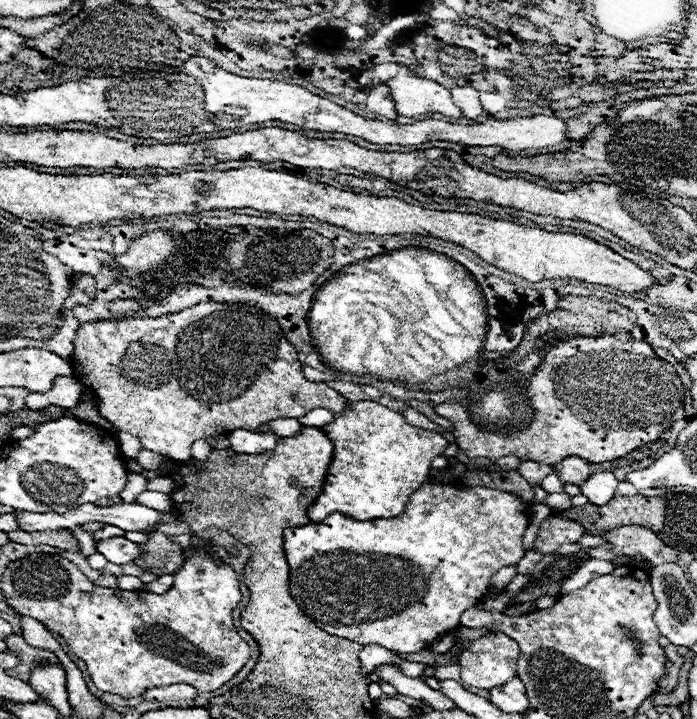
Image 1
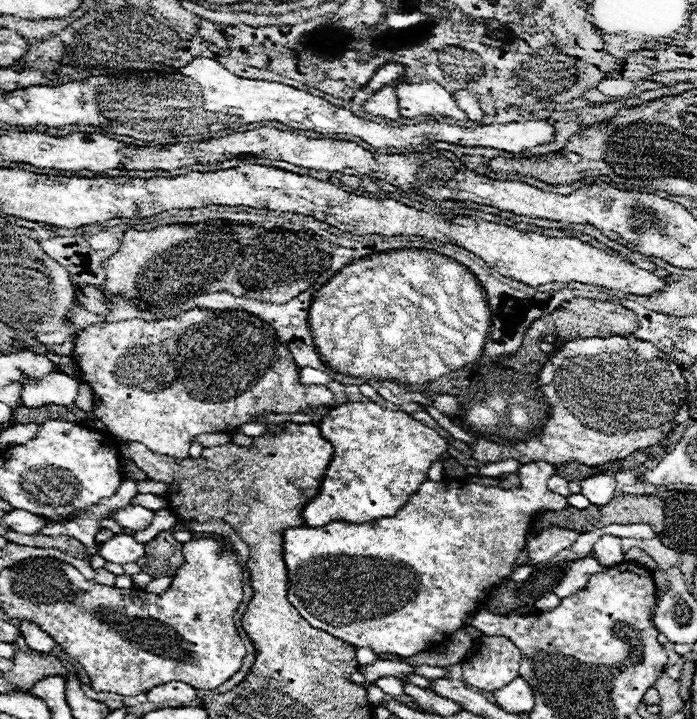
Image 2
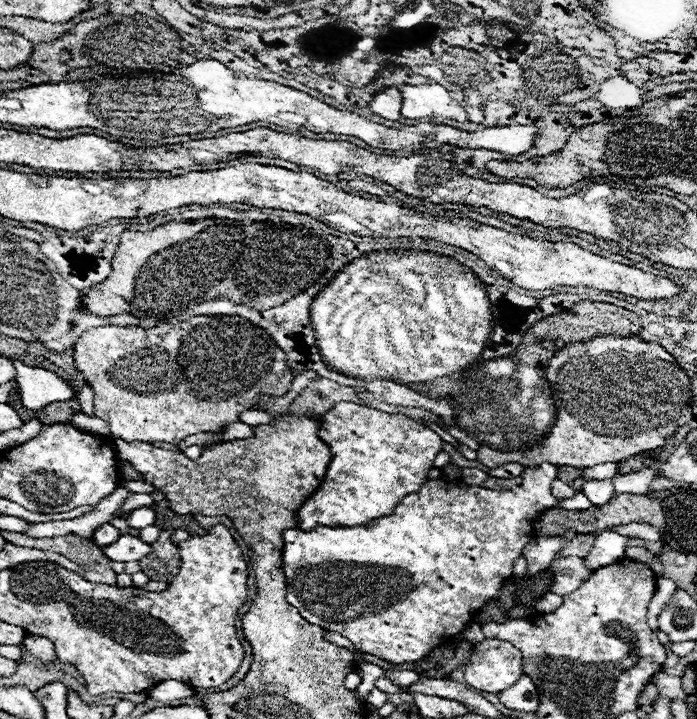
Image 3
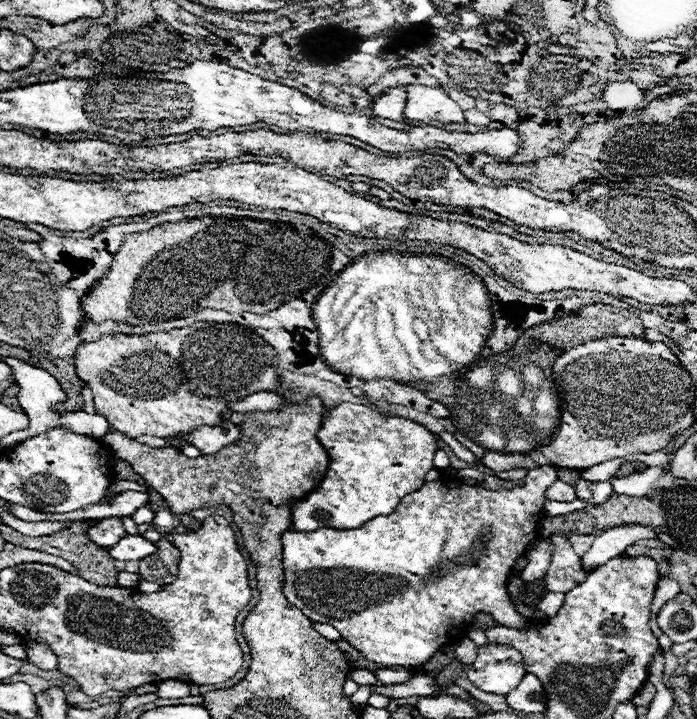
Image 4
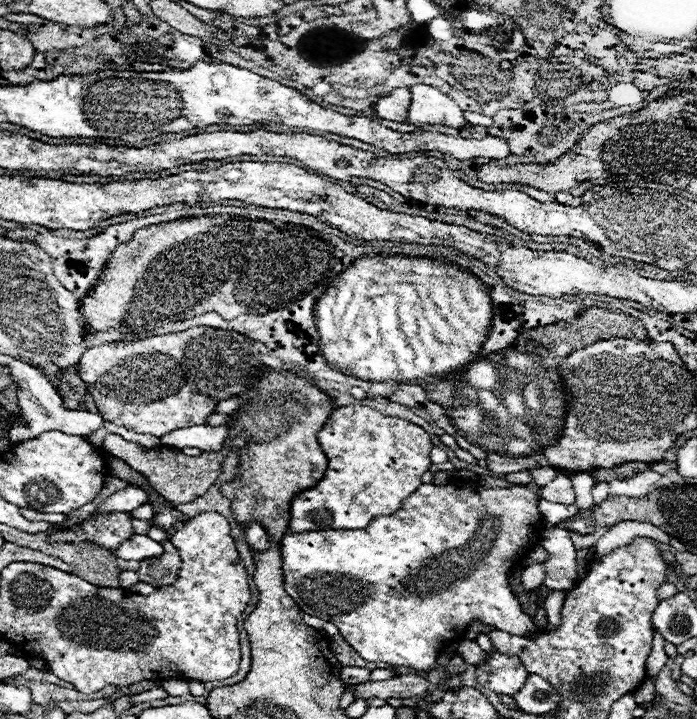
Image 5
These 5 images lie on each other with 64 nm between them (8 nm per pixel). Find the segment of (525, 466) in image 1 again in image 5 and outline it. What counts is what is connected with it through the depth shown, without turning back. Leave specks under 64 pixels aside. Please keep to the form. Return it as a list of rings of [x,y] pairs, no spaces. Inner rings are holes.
[[[544,466],[530,470],[530,476],[532,482],[528,486],[512,488],[482,488],[476,482],[460,484],[460,479],[444,486],[422,484],[402,502],[400,510],[374,518],[362,530],[284,534],[284,590],[306,614],[332,622],[340,630],[340,636],[364,660],[384,662],[388,666],[430,670],[444,644],[459,637],[476,618],[510,634],[538,634],[532,618],[520,610],[520,602],[510,590],[508,572],[539,541],[543,526],[538,492],[558,472]]]

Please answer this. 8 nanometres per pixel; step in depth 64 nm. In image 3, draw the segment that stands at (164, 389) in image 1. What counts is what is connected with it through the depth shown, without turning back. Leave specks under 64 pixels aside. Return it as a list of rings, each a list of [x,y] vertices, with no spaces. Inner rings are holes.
[[[192,316],[186,322],[176,322],[176,324],[160,324],[154,328],[140,328],[140,326],[114,326],[114,324],[106,324],[100,328],[90,328],[86,330],[76,346],[74,346],[74,362],[76,368],[84,374],[86,384],[94,390],[94,414],[102,420],[108,422],[110,428],[110,436],[114,438],[122,438],[126,442],[138,440],[138,442],[182,442],[186,436],[198,434],[198,432],[220,432],[224,430],[228,424],[232,422],[240,422],[240,414],[244,410],[250,410],[254,404],[258,404],[260,396],[286,396],[290,392],[292,386],[292,368],[286,362],[286,354],[284,350],[280,350],[276,346],[276,342],[272,340],[272,336],[258,328],[256,324],[252,324],[246,318],[240,316]]]

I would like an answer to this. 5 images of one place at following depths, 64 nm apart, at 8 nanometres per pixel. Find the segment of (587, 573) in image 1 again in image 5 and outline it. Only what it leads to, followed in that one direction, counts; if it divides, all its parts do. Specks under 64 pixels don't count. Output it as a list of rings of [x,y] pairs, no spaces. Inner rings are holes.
[[[558,528],[544,530],[540,544],[550,554],[546,562],[544,586],[550,590],[572,590],[580,582],[580,576],[576,568],[576,548],[570,540],[570,532]]]

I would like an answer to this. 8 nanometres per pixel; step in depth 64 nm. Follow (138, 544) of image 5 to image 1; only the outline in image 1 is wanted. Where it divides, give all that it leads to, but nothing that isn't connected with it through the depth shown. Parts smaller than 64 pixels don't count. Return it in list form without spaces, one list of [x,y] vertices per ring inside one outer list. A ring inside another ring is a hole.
[[[114,536],[102,542],[96,542],[96,552],[102,554],[112,564],[128,564],[138,556],[138,546],[124,536]]]

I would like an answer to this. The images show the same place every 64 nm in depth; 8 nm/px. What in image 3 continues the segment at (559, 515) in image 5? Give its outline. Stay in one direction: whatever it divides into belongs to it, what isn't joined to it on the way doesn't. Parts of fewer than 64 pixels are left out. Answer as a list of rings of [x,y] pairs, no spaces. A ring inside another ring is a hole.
[[[576,492],[572,498],[560,502],[560,508],[564,508],[564,510],[586,510],[590,506],[592,506],[592,503],[582,492]]]

